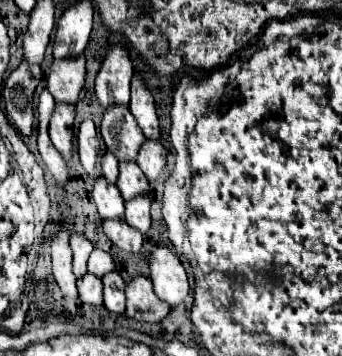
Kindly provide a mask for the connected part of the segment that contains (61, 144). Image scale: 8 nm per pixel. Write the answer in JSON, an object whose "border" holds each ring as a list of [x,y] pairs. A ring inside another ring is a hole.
{"border":[[[56,104],[50,120],[50,140],[66,162],[72,158],[72,122],[74,122],[74,106]]]}

